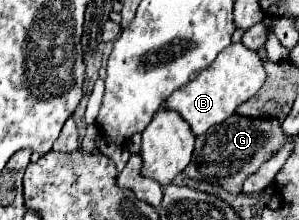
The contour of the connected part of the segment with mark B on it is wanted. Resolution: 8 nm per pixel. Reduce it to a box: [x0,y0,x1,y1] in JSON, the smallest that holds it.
[165,42,267,136]

